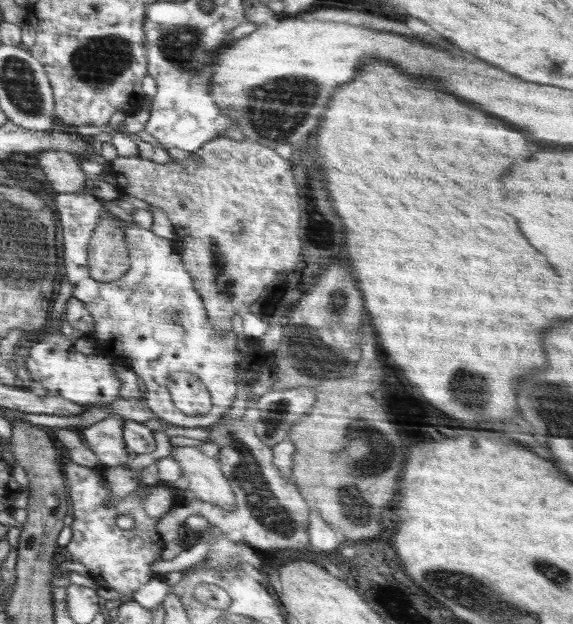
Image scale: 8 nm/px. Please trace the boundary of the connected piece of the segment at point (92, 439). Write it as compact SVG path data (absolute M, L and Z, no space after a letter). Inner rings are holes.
M110 411L109 416L93 425L83 428L88 448L97 455L99 467L108 466L129 468L132 462L131 452L124 440L123 421L125 418Z

